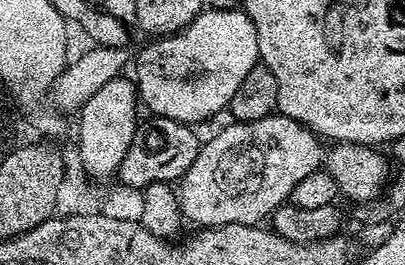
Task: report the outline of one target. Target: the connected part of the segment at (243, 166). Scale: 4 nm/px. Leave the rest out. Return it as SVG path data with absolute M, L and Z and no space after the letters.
M276 114L274 116L266 116L257 122L238 122L228 123L228 128L223 128L211 141L204 143L199 149L197 158L193 158L193 166L189 166L189 170L177 182L177 193L179 200L179 208L182 215L192 220L195 226L206 226L215 228L218 224L249 224L252 226L258 225L260 222L266 221L271 213L276 212L282 204L288 203L291 198L291 192L297 186L297 182L301 182L301 178L309 178L309 174L320 171L325 164L325 144L320 137L316 136L310 128L306 128L301 122L297 122L293 118Z

